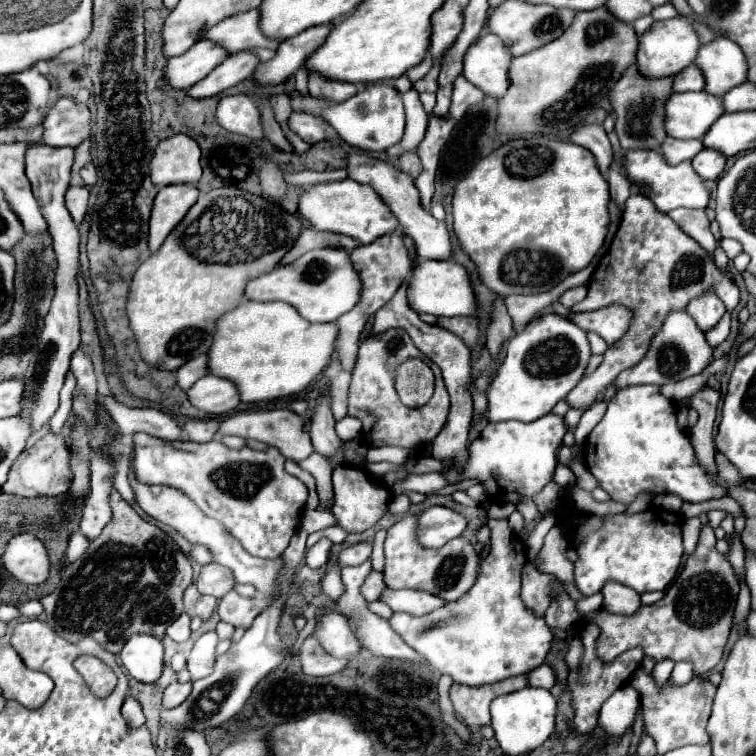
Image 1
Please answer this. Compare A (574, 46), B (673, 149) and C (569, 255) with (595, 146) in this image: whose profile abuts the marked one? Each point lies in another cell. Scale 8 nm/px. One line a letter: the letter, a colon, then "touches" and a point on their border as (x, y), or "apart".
A: touches (575, 131)
B: apart
C: touches (592, 155)

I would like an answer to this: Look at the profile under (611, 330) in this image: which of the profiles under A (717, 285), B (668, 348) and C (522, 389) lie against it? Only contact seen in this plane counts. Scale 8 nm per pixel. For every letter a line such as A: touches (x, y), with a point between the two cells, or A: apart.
A: touches (609, 305)
B: apart
C: touches (577, 325)

